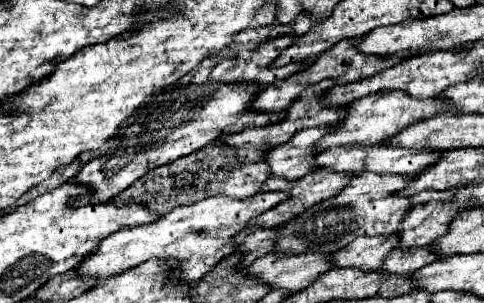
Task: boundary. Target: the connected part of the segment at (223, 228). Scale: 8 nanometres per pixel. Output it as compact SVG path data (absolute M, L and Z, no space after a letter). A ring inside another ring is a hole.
M259 192L251 198L241 198L241 200L231 198L231 196L213 196L213 198L195 202L191 206L179 206L171 210L169 214L161 216L161 220L153 224L123 228L107 236L101 242L99 250L87 256L87 260L79 264L77 272L85 276L109 278L133 266L139 266L149 258L177 258L179 268L173 272L173 276L183 282L197 282L209 270L213 270L225 256L237 250L237 244L233 242L233 238L241 230L245 230L249 220L275 208L279 202L287 198L289 194L285 192Z

